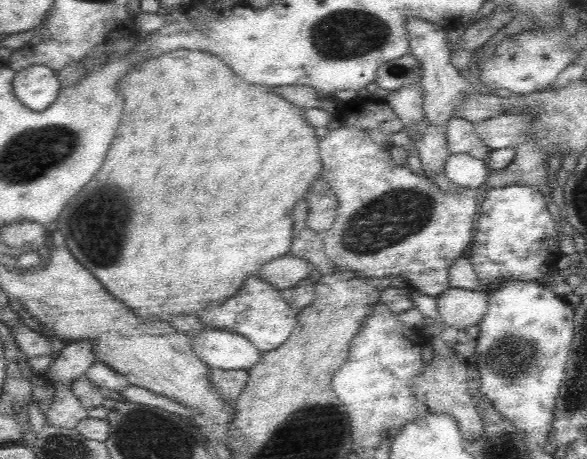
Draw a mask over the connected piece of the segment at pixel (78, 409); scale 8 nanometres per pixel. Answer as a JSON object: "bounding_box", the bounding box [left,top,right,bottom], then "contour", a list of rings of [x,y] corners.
{"bounding_box":[45,382,88,429],"contour":[[[51,382],[53,401],[47,410],[45,423],[60,428],[74,429],[80,420],[88,417],[88,409],[80,404],[68,384]]]}

